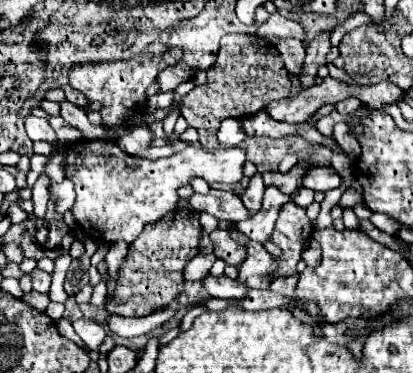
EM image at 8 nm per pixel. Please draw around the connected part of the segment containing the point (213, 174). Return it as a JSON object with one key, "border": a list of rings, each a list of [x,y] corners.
{"border":[[[91,140],[73,148],[83,150],[79,154],[69,152],[65,166],[65,176],[75,184],[77,192],[73,214],[87,236],[103,242],[123,240],[131,244],[147,224],[159,220],[159,216],[177,206],[179,186],[189,184],[195,176],[207,182],[235,184],[243,178],[243,164],[247,162],[243,148],[205,150],[201,146],[189,146],[157,162],[131,156],[113,140]]]}

